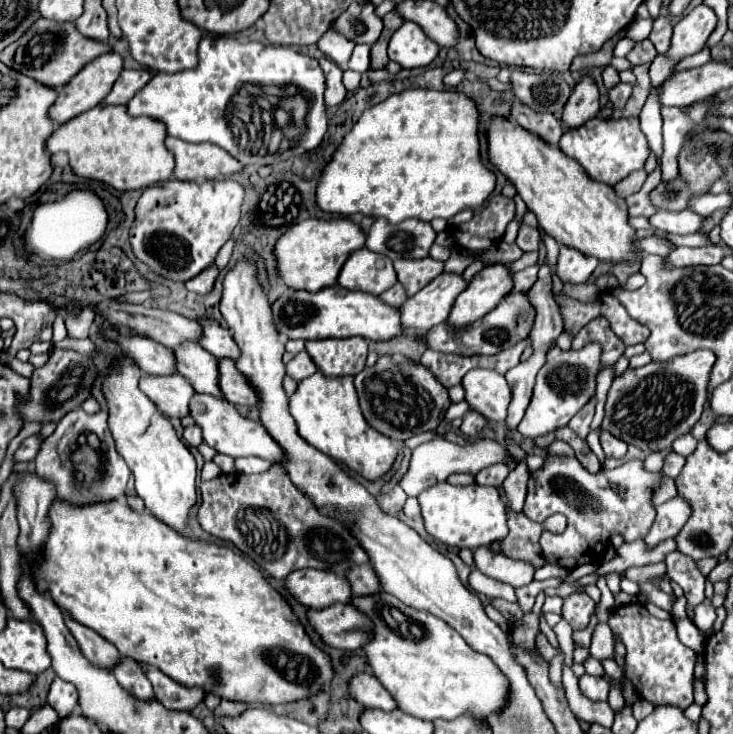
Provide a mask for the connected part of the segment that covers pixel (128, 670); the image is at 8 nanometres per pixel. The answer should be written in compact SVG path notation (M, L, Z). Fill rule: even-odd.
M133 659L121 661L121 663L115 667L113 675L117 677L119 685L121 685L123 689L127 689L133 697L137 697L137 699L153 699L151 683L147 681L141 665L135 663Z

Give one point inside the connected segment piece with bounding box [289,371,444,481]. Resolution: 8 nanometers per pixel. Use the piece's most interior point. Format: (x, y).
(326, 409)

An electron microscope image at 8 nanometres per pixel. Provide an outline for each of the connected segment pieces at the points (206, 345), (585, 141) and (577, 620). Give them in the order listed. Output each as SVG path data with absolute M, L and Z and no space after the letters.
M199 317L197 323L201 325L201 339L199 343L203 349L207 349L211 355L227 357L227 359L237 359L239 357L239 347L235 345L231 333L223 329L215 319L209 317Z
M593 117L591 121L583 123L579 129L567 131L561 137L559 147L563 149L565 155L575 157L595 181L607 183L611 187L617 181L625 179L629 173L643 169L649 157L649 143L639 127L639 117L623 117L623 119Z
M571 593L563 599L561 615L571 625L573 631L585 629L589 625L593 611L595 611L595 603L591 597L587 597L587 593Z

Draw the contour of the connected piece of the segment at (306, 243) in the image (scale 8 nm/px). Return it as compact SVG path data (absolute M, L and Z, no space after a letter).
M335 217L329 221L323 219L307 219L299 225L293 225L279 237L279 243L273 247L273 255L277 259L277 275L289 289L303 289L309 293L317 293L319 289L331 287L337 283L337 275L347 261L349 253L357 251L365 245L365 233L351 219Z

